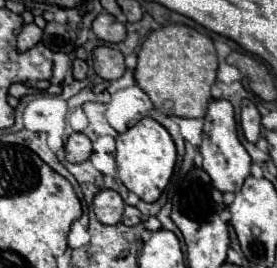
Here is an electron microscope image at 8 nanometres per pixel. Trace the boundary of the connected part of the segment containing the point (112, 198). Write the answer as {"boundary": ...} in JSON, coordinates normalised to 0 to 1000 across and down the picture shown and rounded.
{"boundary":[[[379,701],[336,739],[343,806],[372,836],[430,836],[444,806],[444,776],[451,776],[451,754],[415,709]]]}

